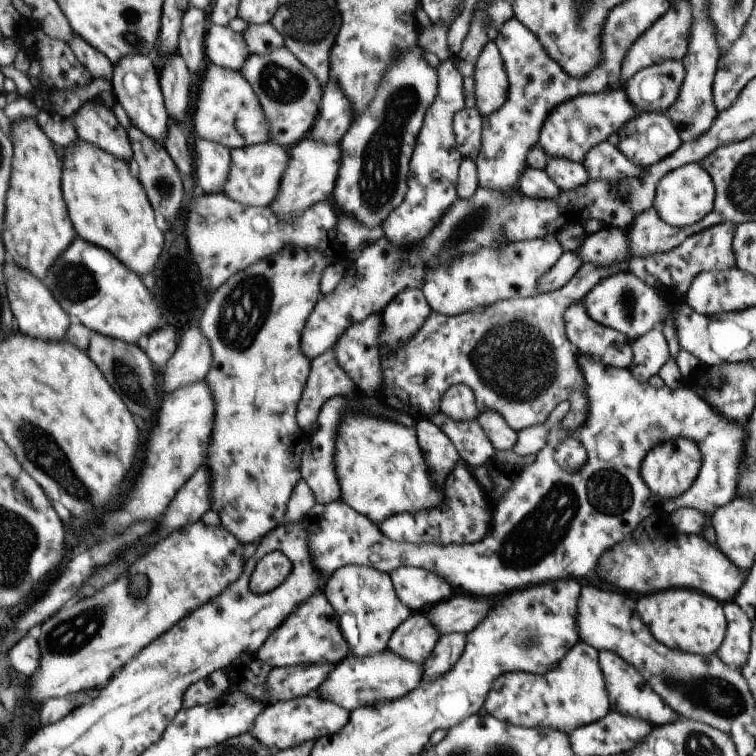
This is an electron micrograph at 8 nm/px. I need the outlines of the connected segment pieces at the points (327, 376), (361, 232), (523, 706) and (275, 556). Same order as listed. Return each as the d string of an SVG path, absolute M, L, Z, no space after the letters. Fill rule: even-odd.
M333 347L310 360L307 380L295 408L297 426L307 436L315 432L315 422L323 403L333 396L358 392L346 372L335 362Z
M340 213L335 234L337 241L343 244L347 251L357 250L359 246L369 245L384 236L381 226L367 228L367 226L361 226L355 218L349 218Z
M582 641L574 644L557 666L545 674L513 671L497 676L491 682L482 706L487 715L505 724L539 729L548 727L567 734L603 718L610 711L597 651Z
M268 552L260 558L248 582L253 594L265 594L277 588L292 568L291 562L281 552Z

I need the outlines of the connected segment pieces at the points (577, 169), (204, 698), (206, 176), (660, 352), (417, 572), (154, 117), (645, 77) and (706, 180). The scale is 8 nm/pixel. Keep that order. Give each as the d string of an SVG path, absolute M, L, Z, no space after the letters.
M547 156L547 162L543 170L555 183L555 186L563 192L575 190L577 186L583 186L590 179L587 172L583 170L581 163L573 162L573 160L567 158Z
M217 670L190 684L181 696L181 708L187 710L195 705L214 701L219 695L228 692L229 680L225 670Z
M196 137L193 151L192 165L196 184L201 186L203 193L221 193L229 172L229 150L217 142Z
M655 326L632 341L632 359L627 370L645 384L649 378L657 375L657 371L669 360L669 349L660 326Z
M401 565L388 575L399 602L411 612L423 612L452 595L451 586L443 578L423 568Z
M141 54L125 56L119 62L115 62L111 70L111 93L114 95L114 100L119 102L119 106L127 114L130 124L137 126L153 142L157 140L157 142L163 143L167 136L168 116L159 86L158 71L152 64L151 56Z
M664 60L638 70L623 92L637 112L662 112L675 100L684 76L681 60Z
M689 163L674 168L657 182L653 208L657 216L672 227L686 227L701 220L711 212L714 201L714 186L711 178L699 164Z

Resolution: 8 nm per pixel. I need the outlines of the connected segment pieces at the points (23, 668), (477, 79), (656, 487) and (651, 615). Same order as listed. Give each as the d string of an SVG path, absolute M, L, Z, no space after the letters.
M29 635L21 637L7 650L9 664L23 679L31 676L39 666L39 647Z
M490 40L477 56L471 81L470 92L475 99L474 108L481 117L501 108L505 102L508 82L499 51Z
M686 438L668 439L667 442L653 446L643 457L640 476L645 486L661 498L675 498L683 494L695 480L701 466L701 454L695 442Z
M671 588L645 594L636 601L636 613L653 635L667 648L694 655L711 656L719 648L725 634L722 603L691 589Z

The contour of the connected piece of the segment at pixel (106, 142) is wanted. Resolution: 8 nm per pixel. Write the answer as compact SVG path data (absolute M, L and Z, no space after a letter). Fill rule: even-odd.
M98 95L83 102L70 115L78 138L113 154L117 160L128 162L132 152L126 130L115 118L112 108L101 104Z

